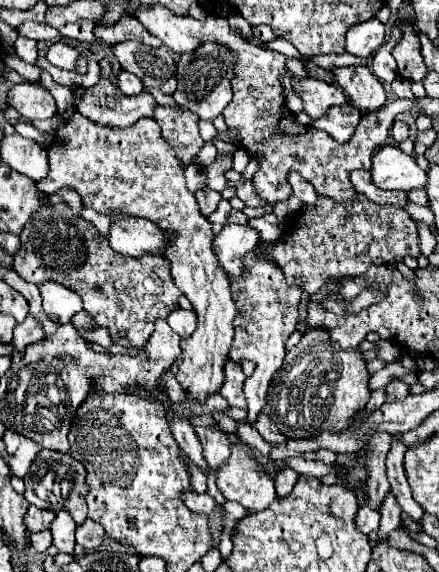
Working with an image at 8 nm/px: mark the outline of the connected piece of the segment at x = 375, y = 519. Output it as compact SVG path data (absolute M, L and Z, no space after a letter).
M364 504L364 506L358 510L358 514L356 514L356 518L354 518L354 524L356 524L358 532L370 534L372 530L378 530L378 526L380 526L380 514L378 514L376 510L368 508L368 504Z

